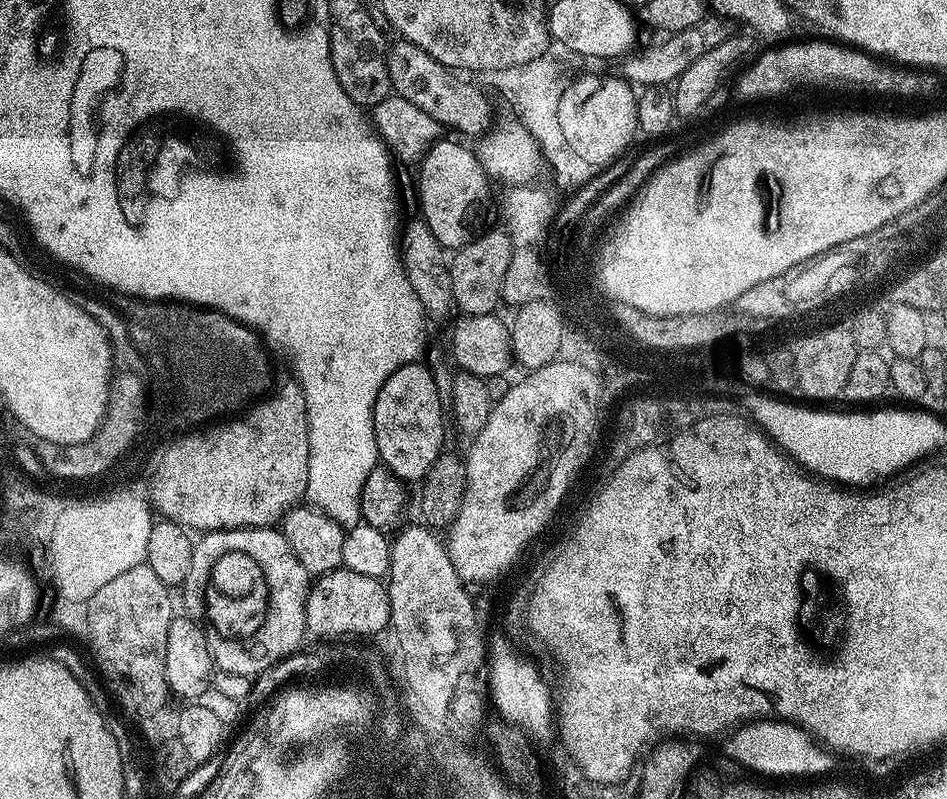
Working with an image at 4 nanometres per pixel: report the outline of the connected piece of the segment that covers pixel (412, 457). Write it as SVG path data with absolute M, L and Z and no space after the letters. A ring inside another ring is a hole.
M424 362L407 364L394 370L394 374L390 374L390 378L386 378L382 390L378 390L378 398L374 402L374 438L379 463L403 482L423 481L430 466L445 451L444 416L446 420L445 401L444 404L440 401L440 388L436 385L431 370L424 365Z

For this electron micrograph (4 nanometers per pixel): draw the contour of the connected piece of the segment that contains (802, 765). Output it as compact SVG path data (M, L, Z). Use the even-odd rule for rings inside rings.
M763 719L753 726L739 727L726 746L727 754L738 763L770 776L820 776L830 766L830 758L814 748L804 734L788 721ZM755 727L755 728L752 728Z

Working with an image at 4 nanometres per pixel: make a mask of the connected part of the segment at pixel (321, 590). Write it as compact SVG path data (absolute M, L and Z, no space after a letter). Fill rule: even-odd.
M343 566L315 577L308 590L304 626L316 636L372 636L390 624L388 589L377 577L354 574Z

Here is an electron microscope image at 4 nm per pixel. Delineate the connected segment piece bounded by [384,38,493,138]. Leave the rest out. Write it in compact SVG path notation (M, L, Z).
M396 38L393 41L393 44L391 41L387 45L384 57L384 69L393 86L400 89L409 100L415 100L419 110L424 110L445 129L457 128L473 138L488 130L493 116L485 98L472 85L459 80L464 78L453 69L445 68L442 62L430 58L426 50L414 46L409 40Z

